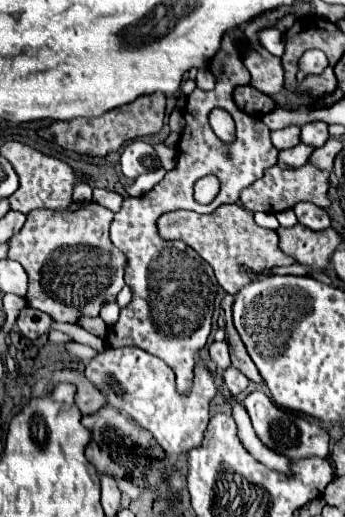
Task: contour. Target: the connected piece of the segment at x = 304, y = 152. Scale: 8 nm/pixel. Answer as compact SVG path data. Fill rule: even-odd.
M229 35L223 37L221 41L221 49L219 53L211 59L209 63L209 69L217 73L217 85L213 91L193 91L189 97L187 97L187 105L183 109L183 117L187 121L187 127L185 131L181 133L181 139L179 139L179 161L177 161L177 167L167 173L157 185L153 191L145 193L143 197L127 197L123 201L123 207L119 213L115 213L115 219L111 221L111 241L113 245L117 245L121 251L125 251L125 257L127 257L127 269L125 269L125 281L127 285L133 289L133 301L121 309L121 317L119 321L109 329L109 335L107 335L107 345L109 347L125 347L125 345L135 345L135 347L141 347L145 349L147 353L163 359L177 375L177 389L181 393L187 393L191 389L191 381L193 381L193 365L195 365L195 353L201 351L207 343L207 337L211 333L211 317L213 317L213 301L215 301L215 295L217 295L217 279L213 275L213 269L209 267L207 261L203 261L189 245L185 245L183 241L165 241L161 239L157 230L157 219L163 215L163 213L169 213L169 211L177 211L177 209L193 209L197 213L213 213L219 205L225 205L225 203L237 203L239 201L239 193L243 187L249 187L255 179L259 179L267 167L273 167L277 163L277 157L279 157L279 165L281 167L301 167L309 161L309 155L311 151L315 151L315 147L309 147L305 143L299 143L297 147L293 149L285 149L285 151L277 151L271 143L271 131L269 127L259 119L259 117L251 117L243 111L237 109L235 101L233 101L233 91L235 87L239 85L249 85L251 81L251 75L249 71L245 71L245 65L237 53L237 47L235 43L231 41ZM211 109L225 109L233 119L235 119L235 141L233 143L223 143L211 129L209 125L209 113ZM205 175L215 175L219 181L221 181L221 191L219 195L213 199L213 203L209 205L199 205L195 199L193 199L193 185L199 177L205 177Z

